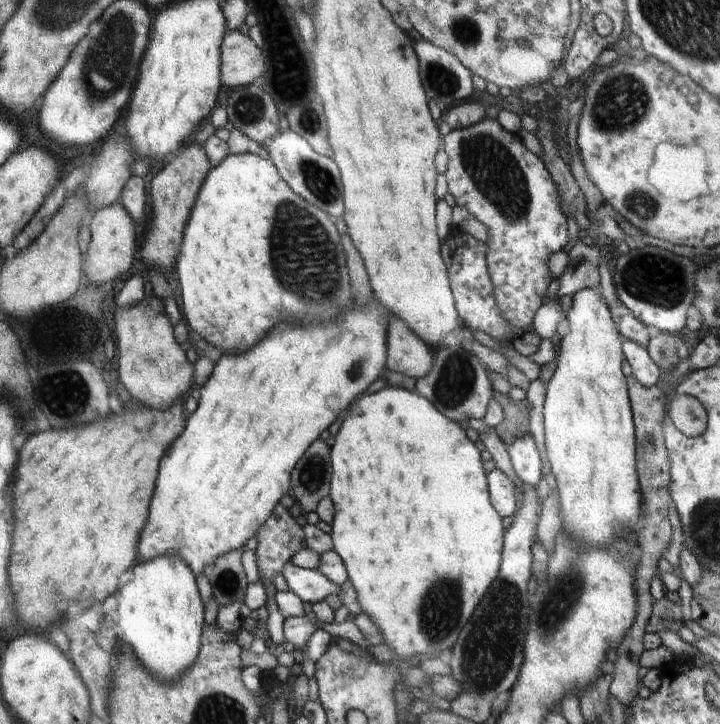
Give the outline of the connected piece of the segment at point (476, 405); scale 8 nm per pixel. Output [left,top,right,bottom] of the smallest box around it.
[416,342,498,424]

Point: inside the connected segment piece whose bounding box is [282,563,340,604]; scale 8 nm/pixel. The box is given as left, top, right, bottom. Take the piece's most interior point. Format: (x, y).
(310, 585)

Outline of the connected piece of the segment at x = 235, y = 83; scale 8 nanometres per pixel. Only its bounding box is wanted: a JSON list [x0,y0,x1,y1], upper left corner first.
[223,30,264,90]

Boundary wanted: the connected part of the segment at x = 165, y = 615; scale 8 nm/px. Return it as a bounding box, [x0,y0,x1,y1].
[112,556,207,680]

